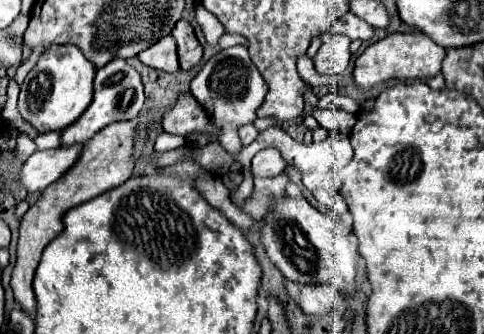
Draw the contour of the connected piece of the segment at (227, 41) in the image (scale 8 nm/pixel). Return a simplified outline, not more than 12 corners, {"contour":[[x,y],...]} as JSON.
{"contour":[[225,33],[219,39],[221,49],[247,45],[241,35]]}

